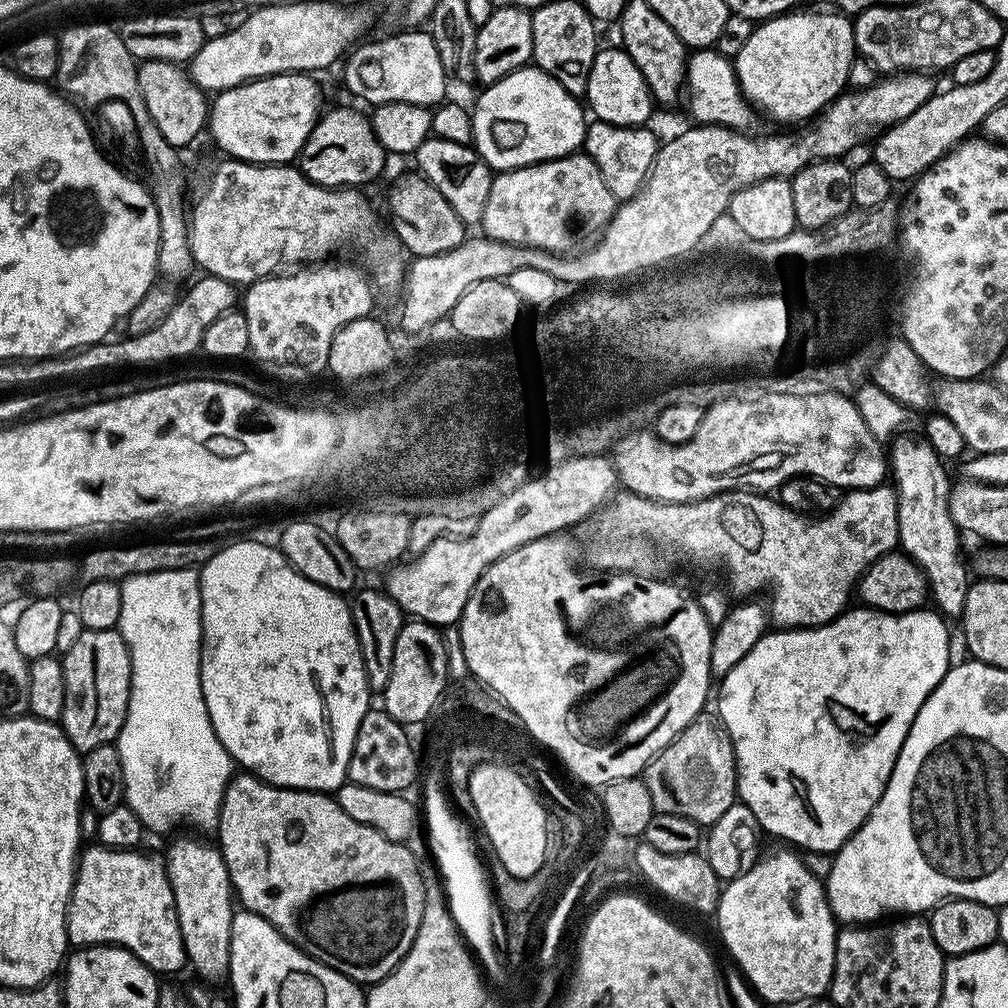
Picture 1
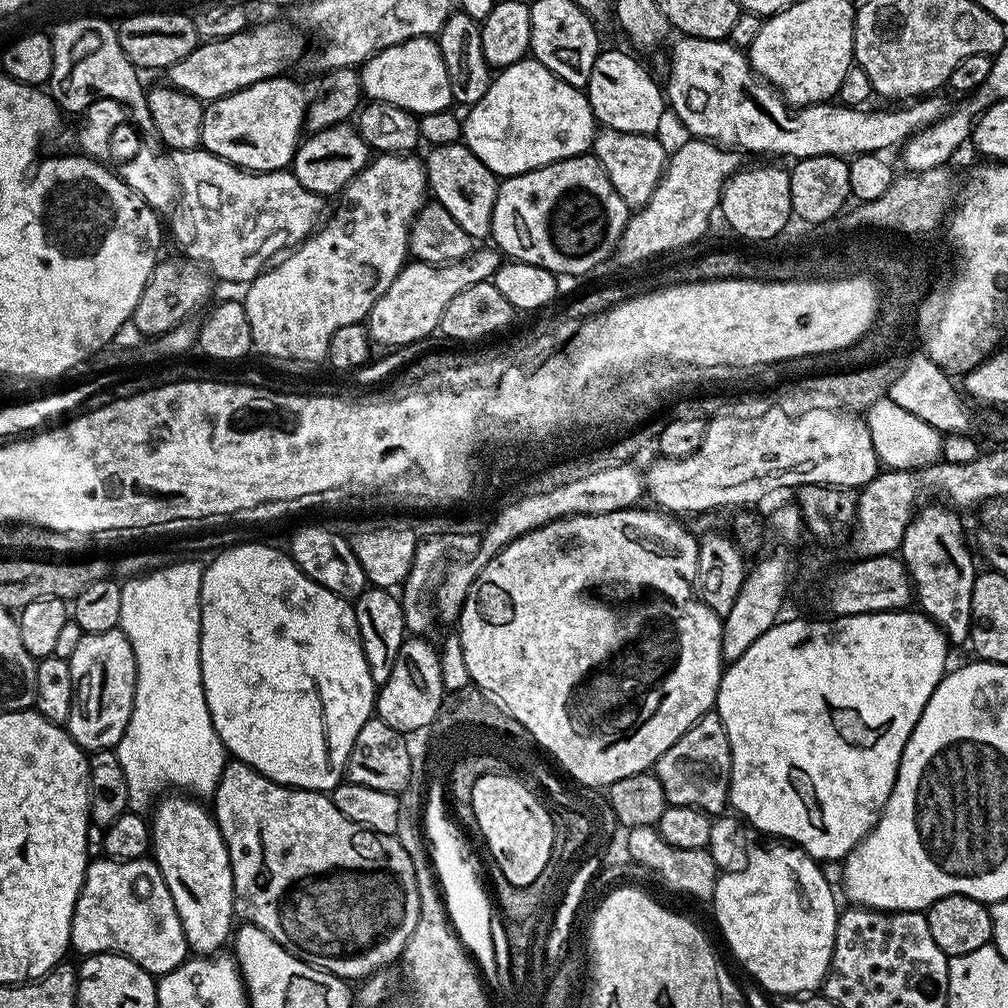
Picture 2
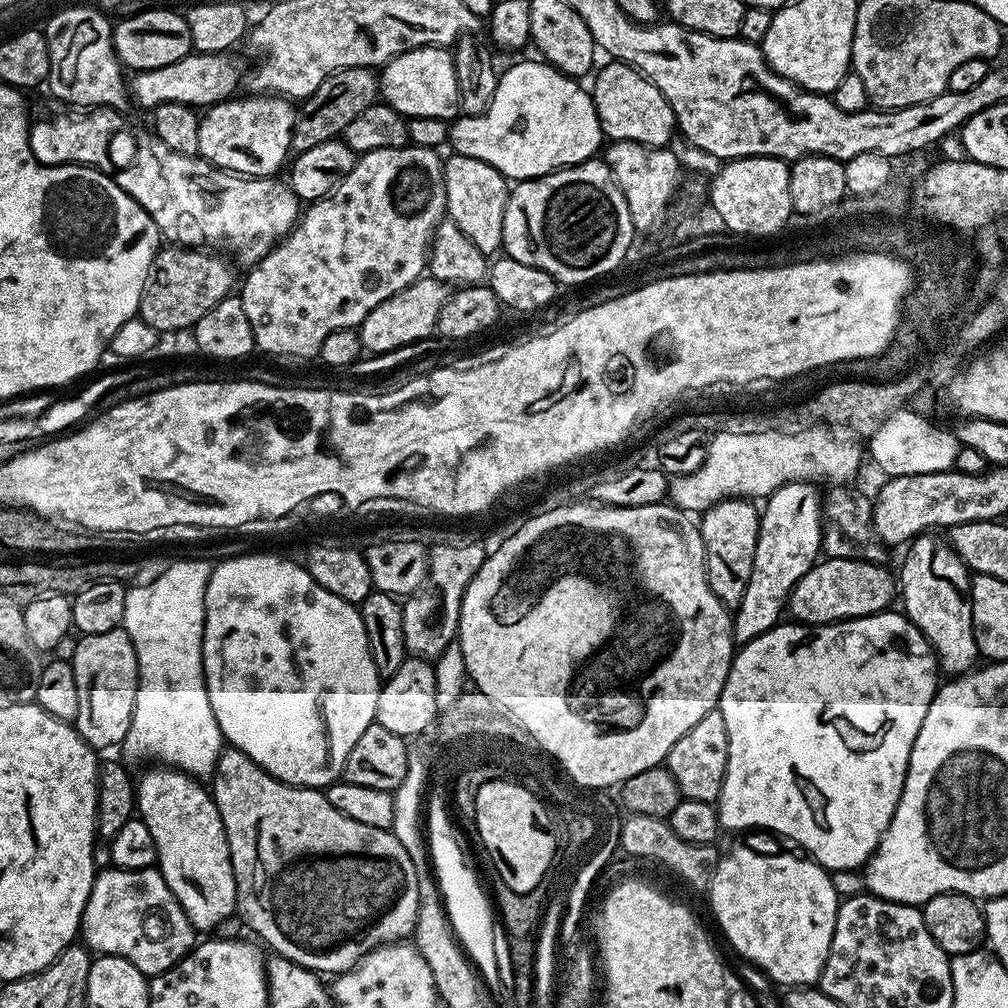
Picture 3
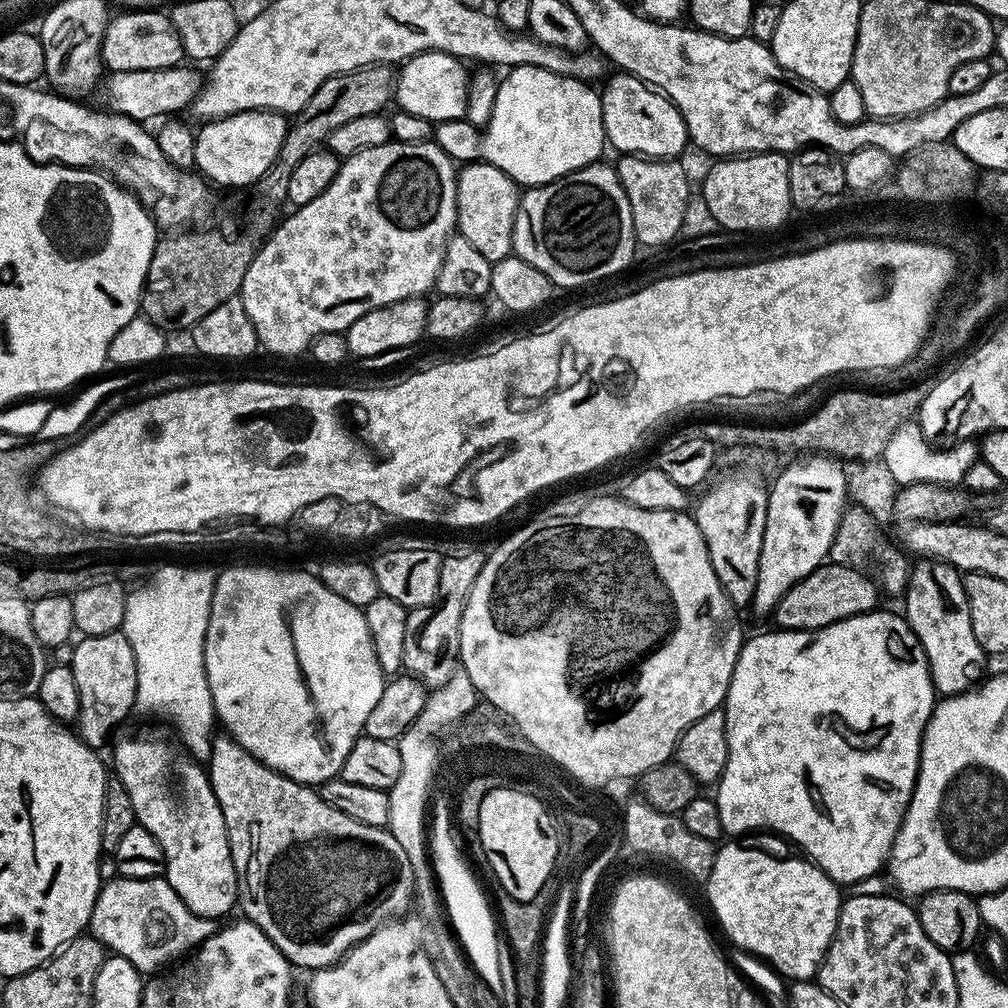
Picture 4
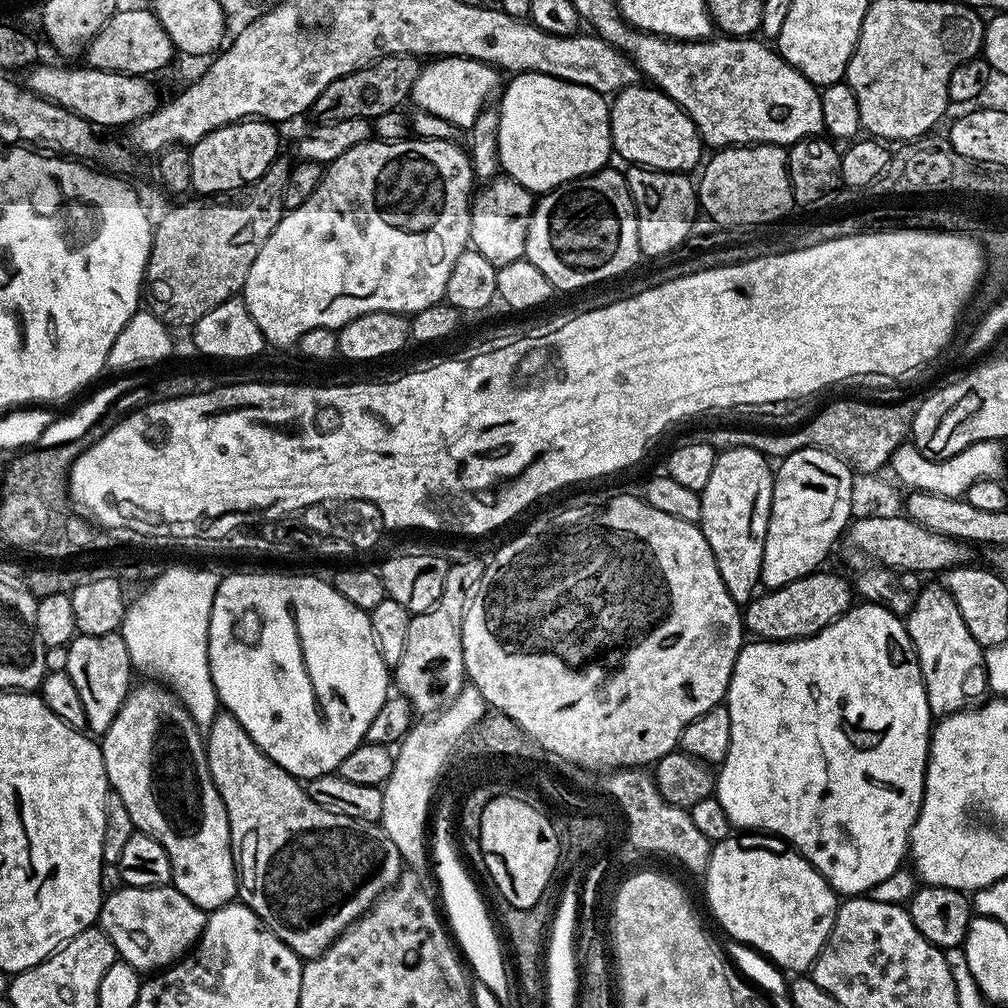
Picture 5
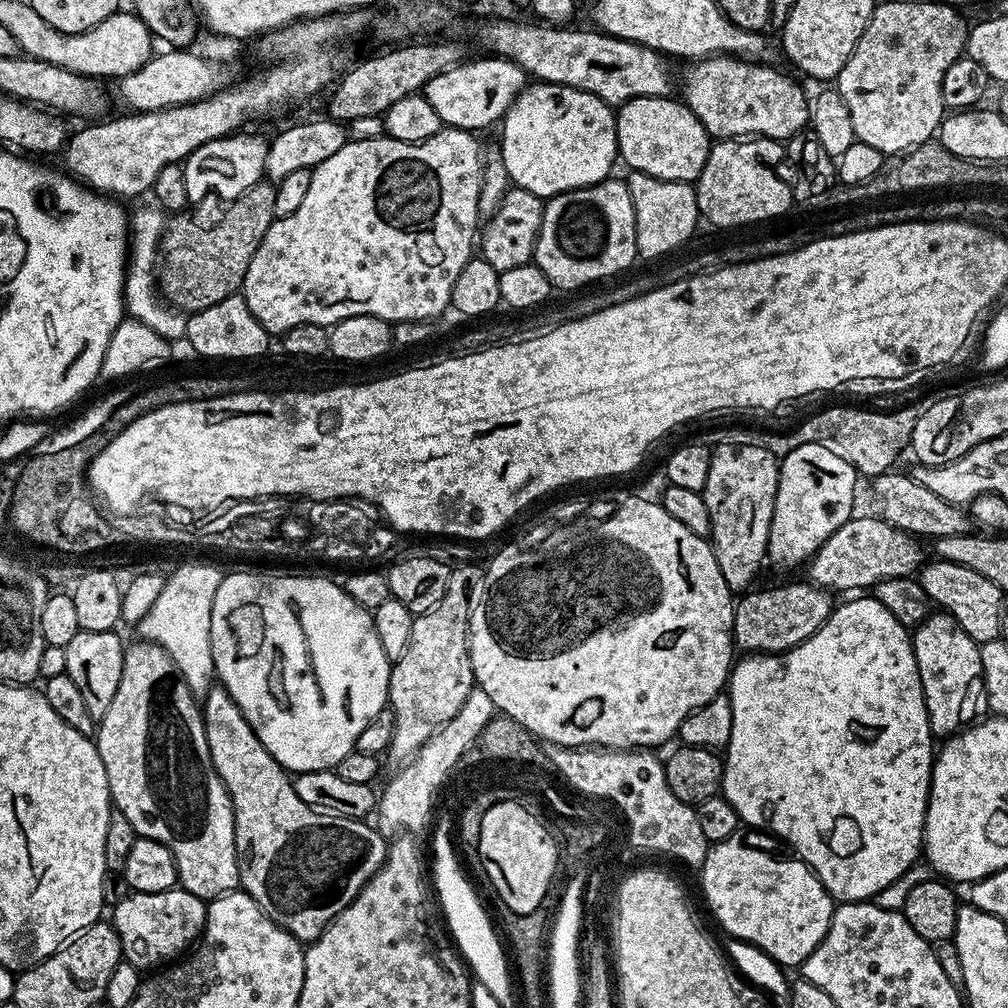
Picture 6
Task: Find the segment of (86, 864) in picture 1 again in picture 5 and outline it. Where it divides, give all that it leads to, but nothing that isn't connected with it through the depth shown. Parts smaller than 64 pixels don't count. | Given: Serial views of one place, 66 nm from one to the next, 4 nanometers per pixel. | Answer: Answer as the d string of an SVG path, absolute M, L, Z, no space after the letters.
M121 886L116 892L105 895L100 905L99 928L114 942L117 957L123 963L129 964L141 974L152 974L163 970L179 961L199 940L208 925L209 913L205 909L194 906L186 894L177 888L129 888Z

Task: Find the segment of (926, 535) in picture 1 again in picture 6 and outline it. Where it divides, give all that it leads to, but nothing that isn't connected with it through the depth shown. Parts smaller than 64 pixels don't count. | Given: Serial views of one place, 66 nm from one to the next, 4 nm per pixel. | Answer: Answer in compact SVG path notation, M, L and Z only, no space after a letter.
M943 610L933 611L916 625L911 633L912 649L922 682L922 694L928 711L928 725L933 737L955 736L977 719L976 711L985 699L985 688L980 657L981 645L976 643L953 616Z

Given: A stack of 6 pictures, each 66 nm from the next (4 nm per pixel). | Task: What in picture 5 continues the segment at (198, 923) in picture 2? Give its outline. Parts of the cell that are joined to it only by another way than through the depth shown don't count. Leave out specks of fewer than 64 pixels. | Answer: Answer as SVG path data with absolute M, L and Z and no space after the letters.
M160 682L151 683L137 683L133 687L118 710L114 722L110 722L110 730L103 732L99 741L108 786L115 796L126 802L126 811L136 830L162 842L166 854L170 854L171 887L186 894L186 898L190 898L194 906L215 910L223 904L233 903L238 896L236 857L232 854L226 806L218 794L218 786L214 786L214 778L210 778L208 749L202 729L171 688Z

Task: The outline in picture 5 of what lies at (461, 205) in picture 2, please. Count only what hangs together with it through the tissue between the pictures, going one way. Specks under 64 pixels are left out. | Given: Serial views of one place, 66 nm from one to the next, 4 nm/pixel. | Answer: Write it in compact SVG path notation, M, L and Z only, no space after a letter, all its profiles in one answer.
M507 174L497 175L495 180L487 181L484 189L477 191L472 198L472 213L470 214L470 244L476 249L482 258L486 258L495 268L501 268L510 262L518 262L525 259L526 230L530 226L530 214L534 203L533 193L526 186L522 186L517 180Z

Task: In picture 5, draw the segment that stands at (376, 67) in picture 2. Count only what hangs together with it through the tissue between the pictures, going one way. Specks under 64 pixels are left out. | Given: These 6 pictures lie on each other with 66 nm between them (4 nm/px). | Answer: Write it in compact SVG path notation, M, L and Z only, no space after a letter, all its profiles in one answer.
M442 56L421 67L410 100L416 103L419 111L442 118L458 130L468 130L474 118L478 118L480 111L489 103L488 95L497 91L501 83L500 76L497 69L480 60L472 60L468 56Z

